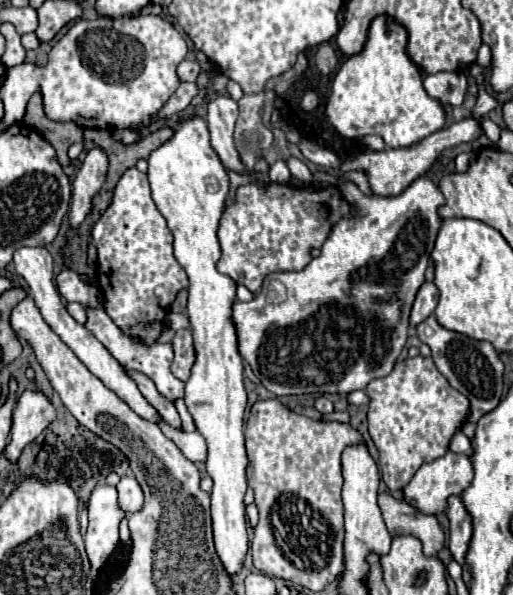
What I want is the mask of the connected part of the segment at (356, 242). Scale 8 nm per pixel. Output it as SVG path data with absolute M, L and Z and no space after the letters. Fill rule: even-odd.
M420 176L416 178L404 192L396 194L396 196L368 196L368 194L362 194L358 190L358 186L350 180L344 180L344 182L338 182L338 188L342 192L342 198L346 198L346 202L350 202L352 206L352 214L348 218L342 218L330 232L330 236L326 238L326 242L322 244L322 254L318 258L314 258L304 270L300 272L274 272L274 274L268 274L266 280L264 280L264 288L254 294L254 298L250 302L236 302L234 304L234 324L236 324L236 332L238 332L238 346L240 346L240 354L242 358L252 366L254 374L260 378L262 386L266 390L270 390L272 394L276 396L290 396L290 394L350 394L354 390L364 390L372 380L376 378L384 378L392 372L404 344L406 344L406 338L408 338L408 316L410 316L410 306L414 302L414 296L418 292L418 288L424 284L424 272L426 272L426 266L428 266L428 260L430 260L430 252L434 248L434 240L436 240L436 234L438 234L438 228L440 228L440 216L438 216L438 208L444 204L444 196L440 192L440 188L426 176ZM270 280L280 280L286 288L288 288L288 300L282 302L282 304L268 304L266 302L266 296L268 296L268 286L270 286Z

